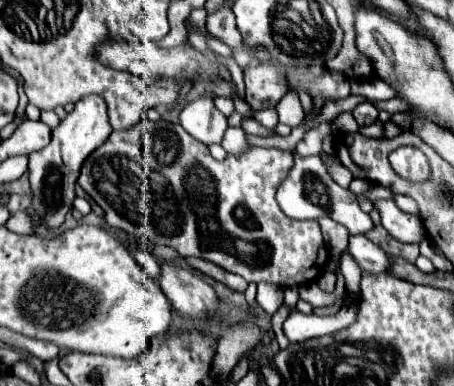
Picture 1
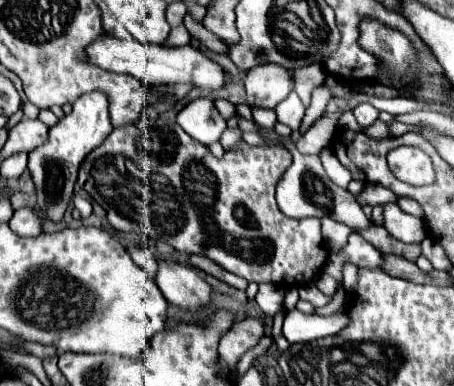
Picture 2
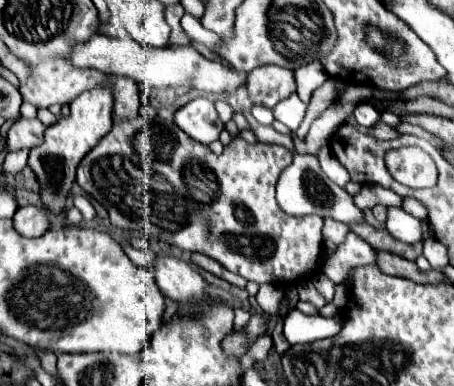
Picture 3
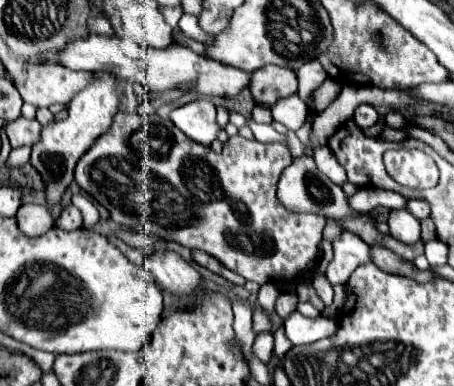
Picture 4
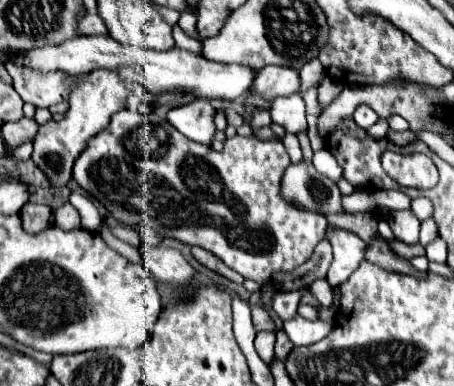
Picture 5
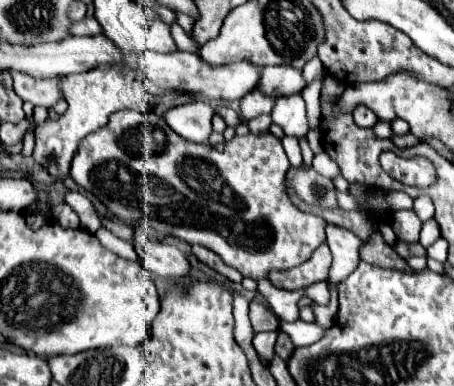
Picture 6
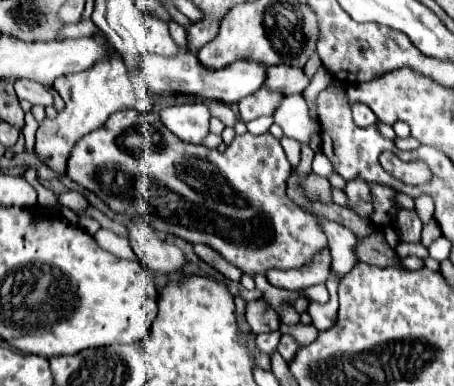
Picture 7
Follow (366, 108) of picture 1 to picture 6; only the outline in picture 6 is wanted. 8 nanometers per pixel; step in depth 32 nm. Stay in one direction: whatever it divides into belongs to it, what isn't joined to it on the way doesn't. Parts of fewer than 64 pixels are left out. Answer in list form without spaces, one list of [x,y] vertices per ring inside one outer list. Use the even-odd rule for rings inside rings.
[[[356,106],[354,110],[352,110],[352,114],[354,114],[354,122],[360,126],[360,128],[370,128],[370,126],[374,126],[376,122],[378,122],[378,118],[376,118],[376,114],[368,108],[368,106]]]

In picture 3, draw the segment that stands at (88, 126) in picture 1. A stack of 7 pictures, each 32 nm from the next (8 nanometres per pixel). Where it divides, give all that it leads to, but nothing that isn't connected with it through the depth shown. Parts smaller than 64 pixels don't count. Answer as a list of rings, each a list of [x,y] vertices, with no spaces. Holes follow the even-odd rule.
[[[106,84],[90,88],[82,94],[78,94],[70,102],[70,116],[48,126],[44,130],[44,142],[30,150],[28,166],[36,172],[36,176],[40,180],[42,204],[48,206],[52,212],[58,212],[58,214],[64,212],[66,196],[68,196],[68,192],[76,180],[78,160],[84,158],[88,154],[88,150],[92,150],[94,144],[100,142],[100,138],[110,132],[112,110],[114,110],[112,90]]]

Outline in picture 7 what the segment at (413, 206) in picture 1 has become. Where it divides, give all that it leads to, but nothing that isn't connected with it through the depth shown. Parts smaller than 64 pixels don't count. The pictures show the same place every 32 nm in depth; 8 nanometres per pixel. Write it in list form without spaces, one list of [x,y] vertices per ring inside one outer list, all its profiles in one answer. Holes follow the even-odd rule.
[[[422,194],[414,202],[416,202],[416,214],[426,224],[434,216],[434,202],[432,202],[432,198],[428,194]]]

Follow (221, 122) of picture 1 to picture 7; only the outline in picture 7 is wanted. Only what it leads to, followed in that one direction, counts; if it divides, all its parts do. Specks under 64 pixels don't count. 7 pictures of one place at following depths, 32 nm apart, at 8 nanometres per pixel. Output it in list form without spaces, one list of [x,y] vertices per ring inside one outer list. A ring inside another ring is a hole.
[[[200,102],[184,106],[166,106],[160,110],[160,120],[180,140],[200,144],[208,136],[210,112]]]

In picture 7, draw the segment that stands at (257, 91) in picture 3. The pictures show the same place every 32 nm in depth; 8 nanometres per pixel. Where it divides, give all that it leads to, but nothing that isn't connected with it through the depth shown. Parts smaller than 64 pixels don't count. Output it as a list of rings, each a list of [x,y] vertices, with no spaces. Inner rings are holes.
[[[280,64],[268,68],[268,82],[264,82],[264,88],[290,96],[290,94],[302,94],[308,84],[310,78],[304,74],[302,68]]]

